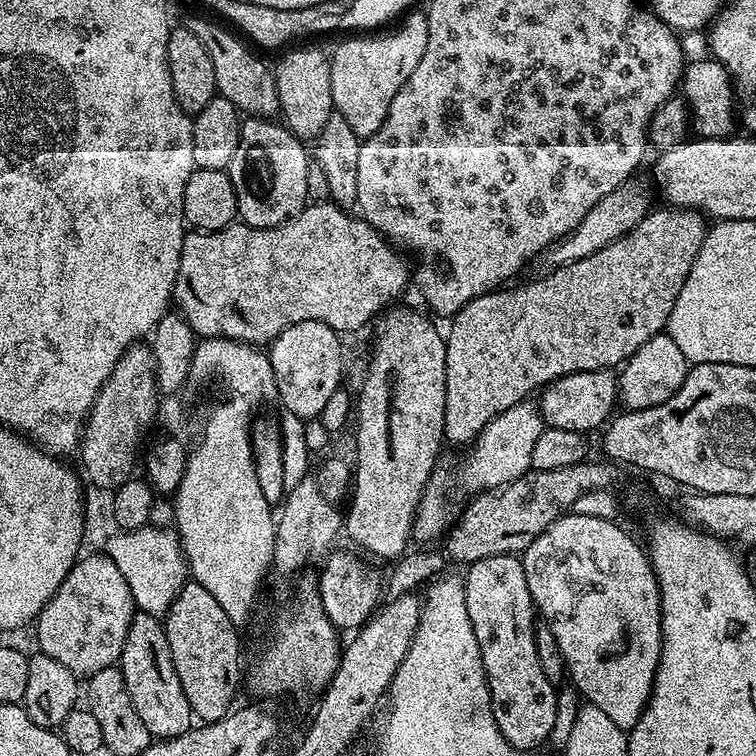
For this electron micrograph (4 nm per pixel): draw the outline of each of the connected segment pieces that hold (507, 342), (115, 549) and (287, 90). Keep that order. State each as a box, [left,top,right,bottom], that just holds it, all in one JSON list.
[[444,206,709,446],[103,524,190,618],[274,48,333,142]]

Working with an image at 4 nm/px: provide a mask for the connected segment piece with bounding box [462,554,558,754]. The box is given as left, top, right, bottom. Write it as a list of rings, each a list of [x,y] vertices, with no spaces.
[[[519,555],[484,557],[467,565],[465,576],[462,576],[466,594],[467,613],[470,624],[474,626],[474,636],[482,650],[482,662],[488,675],[488,689],[492,699],[492,713],[502,738],[510,742],[521,754],[528,754],[531,748],[544,744],[548,735],[556,728],[556,692],[557,685],[542,674],[542,662],[538,662],[538,650],[534,646],[536,637],[537,613],[534,611],[530,586],[526,586],[524,561]]]

